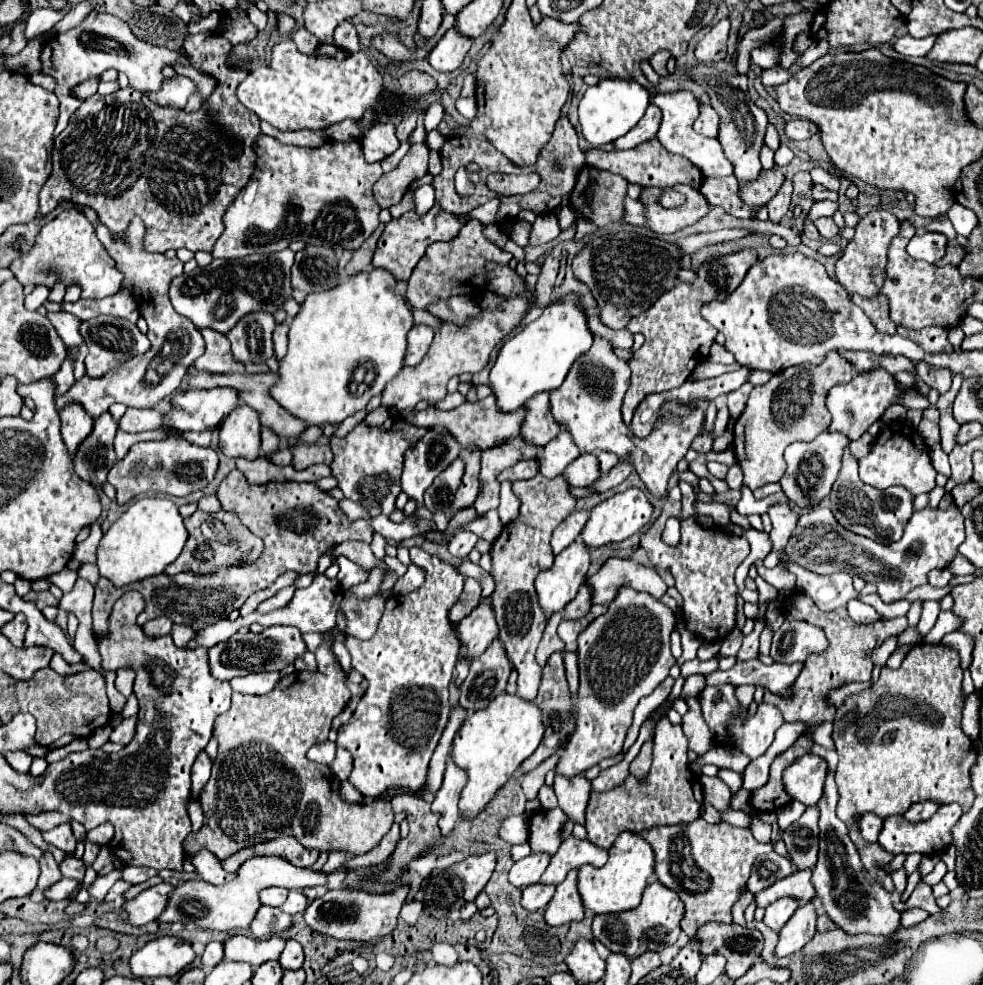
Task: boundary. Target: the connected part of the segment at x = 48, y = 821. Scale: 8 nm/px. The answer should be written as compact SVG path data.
M42 813L42 815L24 815L26 821L42 831L54 829L58 823L68 823L70 819L66 819L66 815L58 815L58 813Z

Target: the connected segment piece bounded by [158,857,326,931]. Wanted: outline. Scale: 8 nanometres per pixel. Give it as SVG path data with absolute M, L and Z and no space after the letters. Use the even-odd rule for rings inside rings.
M254 857L240 865L236 877L224 885L210 885L206 881L184 881L174 887L174 891L168 893L168 903L158 917L162 923L196 923L202 929L210 931L230 931L234 927L248 929L260 903L258 903L258 891L264 887L284 887L286 889L304 889L304 887L322 887L326 885L326 875L318 873L314 869L302 869L294 867L292 863L286 863L286 859L274 859L274 857Z

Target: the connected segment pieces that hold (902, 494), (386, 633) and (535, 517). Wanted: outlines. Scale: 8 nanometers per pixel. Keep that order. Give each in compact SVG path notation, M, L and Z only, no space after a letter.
M844 449L842 455L842 469L838 479L834 481L832 493L830 493L830 509L842 527L856 535L864 535L880 545L890 545L892 541L898 541L904 533L904 527L914 513L912 509L912 495L904 487L888 487L884 491L874 489L858 477L858 459L850 453L850 449Z
M420 547L410 549L410 561L416 567L426 569L424 587L406 595L390 597L386 601L384 615L378 623L378 631L374 633L372 639L358 641L354 637L346 637L346 649L352 655L352 667L366 677L368 691L360 699L352 719L338 729L336 745L352 753L354 767L348 781L364 797L382 797L384 793L396 789L402 795L414 793L416 797L432 803L434 793L428 791L426 771L434 747L448 723L448 713L450 713L448 687L452 681L454 665L458 661L458 653L461 651L458 637L454 635L454 625L448 621L448 611L458 601L465 578L456 571L454 565L434 555L428 555Z
M540 475L528 481L514 481L514 495L520 499L520 515L512 523L502 529L502 535L492 543L492 571L494 577L494 593L492 593L492 607L496 613L498 623L498 639L502 641L508 659L512 661L514 669L518 671L518 689L516 695L524 701L534 701L542 677L542 667L536 663L534 653L542 631L546 627L546 617L538 611L538 597L534 591L534 579L540 571L550 569L554 563L554 555L550 551L550 535L554 527L566 515L570 515L576 507L576 499L568 493L570 485L560 475L558 479L542 479Z

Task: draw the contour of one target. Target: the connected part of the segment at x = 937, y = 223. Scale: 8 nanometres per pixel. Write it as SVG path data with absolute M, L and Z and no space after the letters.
M944 217L944 219L934 219L934 221L930 221L924 229L926 229L926 231L938 231L938 233L944 233L950 241L956 239L956 231L954 231L954 227L952 227L952 223L950 223L948 217Z

